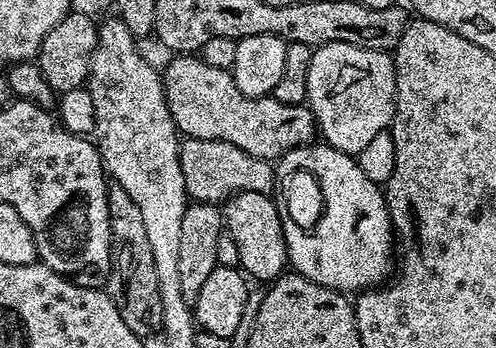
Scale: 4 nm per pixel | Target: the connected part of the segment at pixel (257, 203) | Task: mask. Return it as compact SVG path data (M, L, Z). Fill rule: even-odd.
M243 191L235 193L223 205L223 225L235 239L239 251L239 265L254 282L272 283L286 272L289 265L289 245L281 226L283 214L278 202L268 193Z

